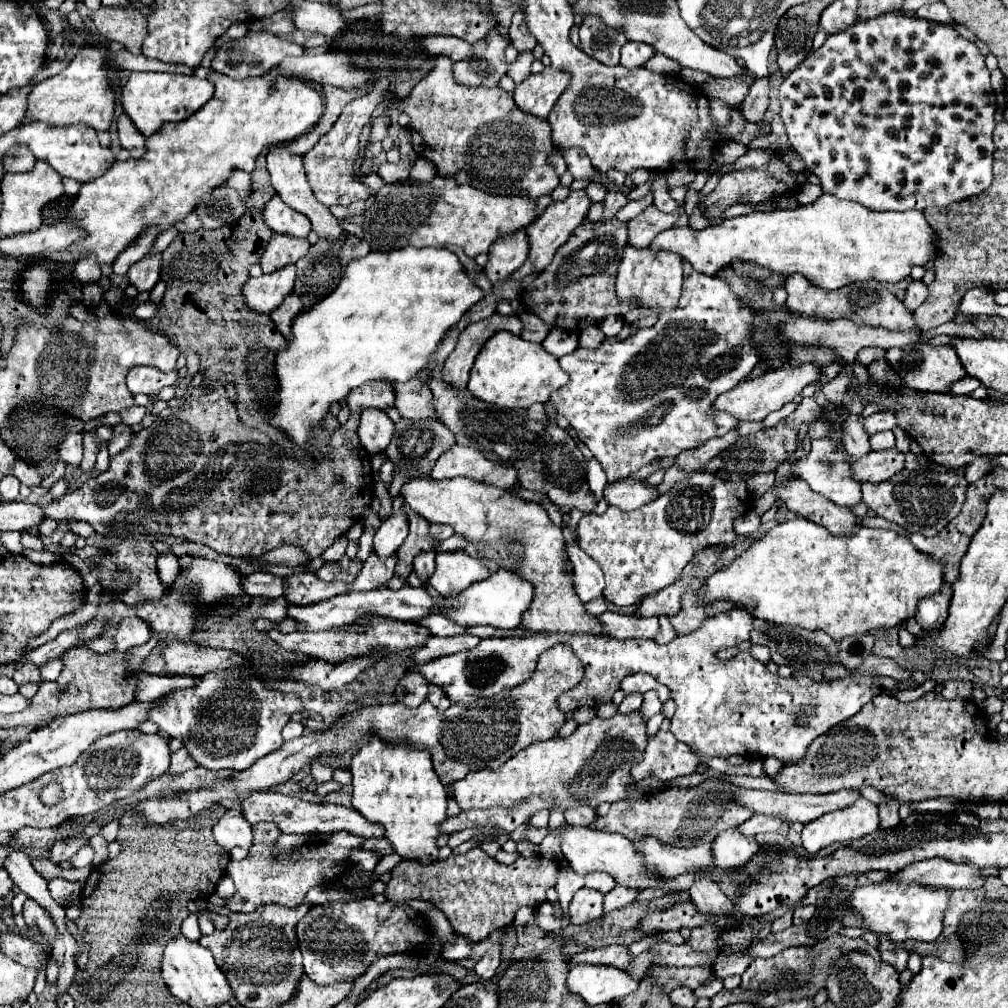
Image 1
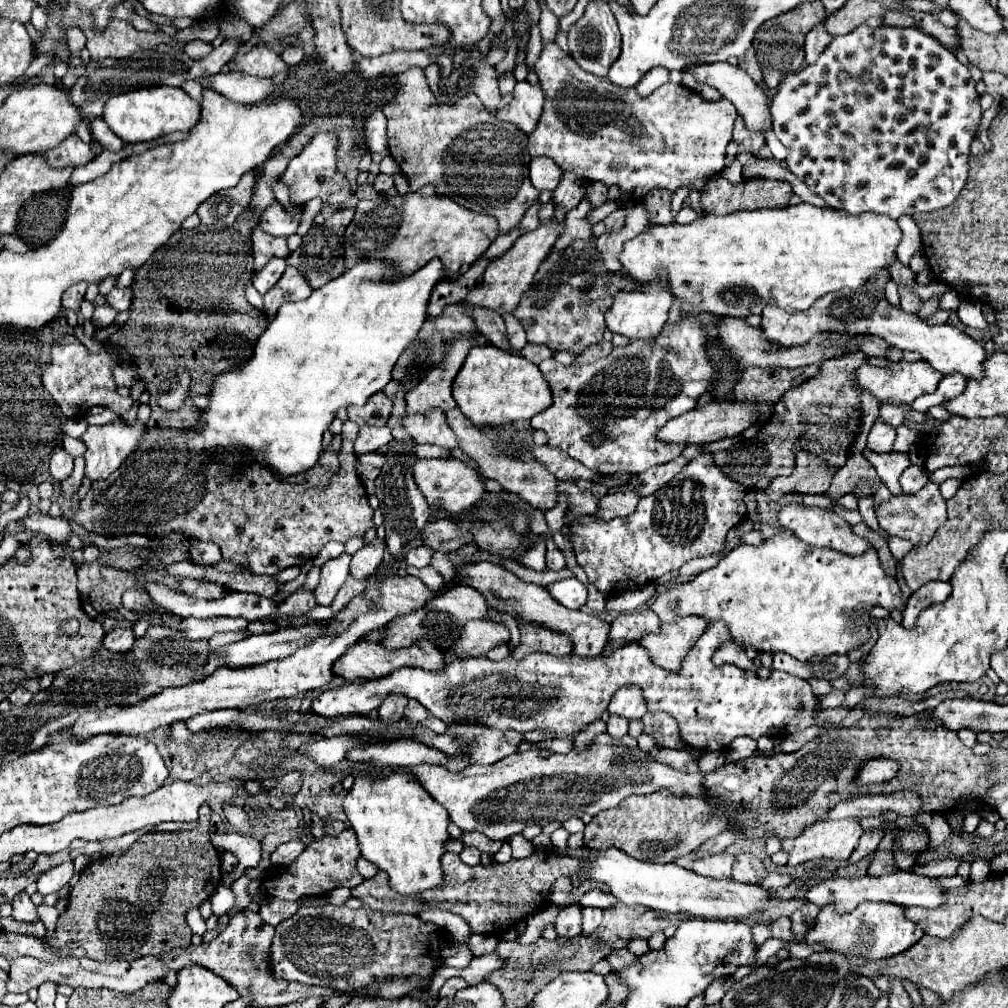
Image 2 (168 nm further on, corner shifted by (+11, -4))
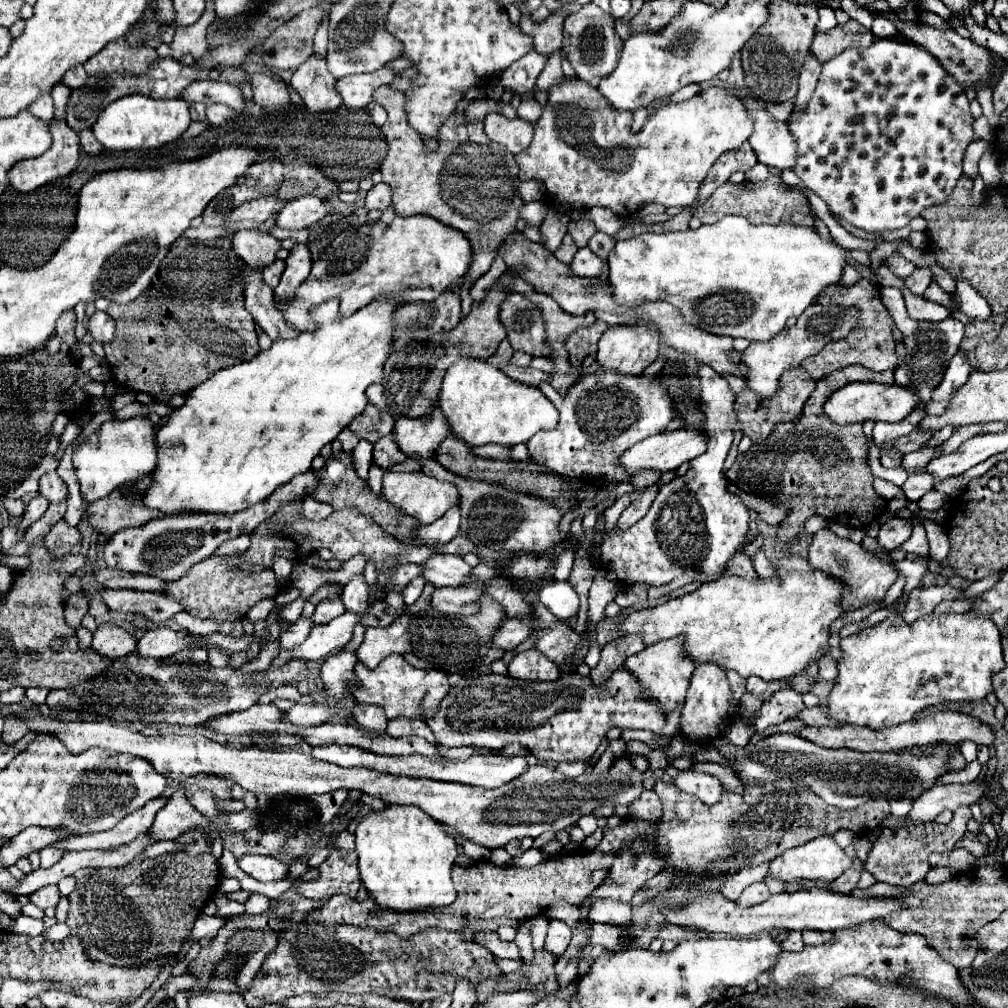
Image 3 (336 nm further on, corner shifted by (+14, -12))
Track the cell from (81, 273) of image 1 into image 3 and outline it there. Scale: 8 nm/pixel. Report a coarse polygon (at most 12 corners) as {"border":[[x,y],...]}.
{"border":[[68,310],[58,318],[56,334],[66,346],[76,342],[76,314]]}

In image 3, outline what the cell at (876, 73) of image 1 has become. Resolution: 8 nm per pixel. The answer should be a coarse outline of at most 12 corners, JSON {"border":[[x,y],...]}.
{"border":[[918,44],[824,62],[794,174],[866,232],[942,204],[964,88]]}

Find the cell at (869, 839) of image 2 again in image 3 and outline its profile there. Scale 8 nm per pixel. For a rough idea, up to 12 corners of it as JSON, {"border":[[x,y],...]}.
{"border":[[854,858],[830,888],[850,894],[862,874],[862,860]]}

